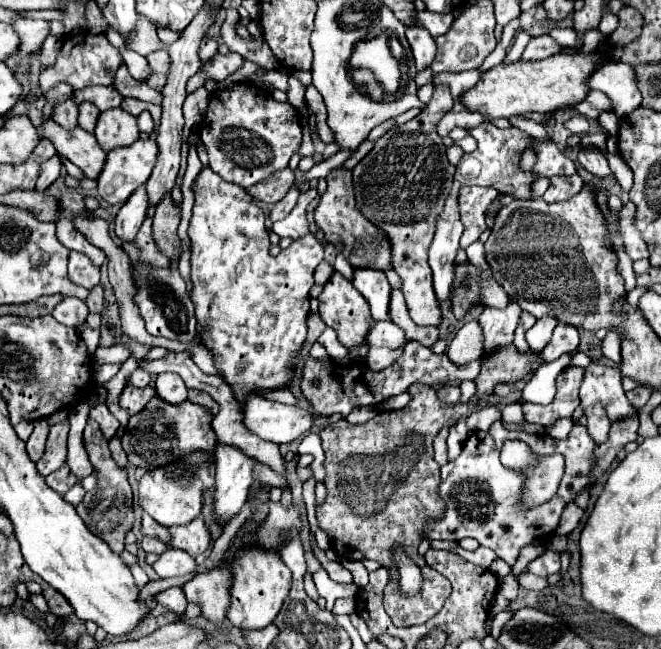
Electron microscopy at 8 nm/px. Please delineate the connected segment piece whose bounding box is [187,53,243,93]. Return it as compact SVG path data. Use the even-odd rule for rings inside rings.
M217 53L209 63L205 63L205 67L197 75L193 75L189 79L187 91L193 93L199 87L203 87L203 83L205 83L207 77L211 77L215 81L225 81L229 75L233 75L235 71L239 71L241 65L243 65L243 57L241 55L237 55L237 53L229 53L229 55Z

